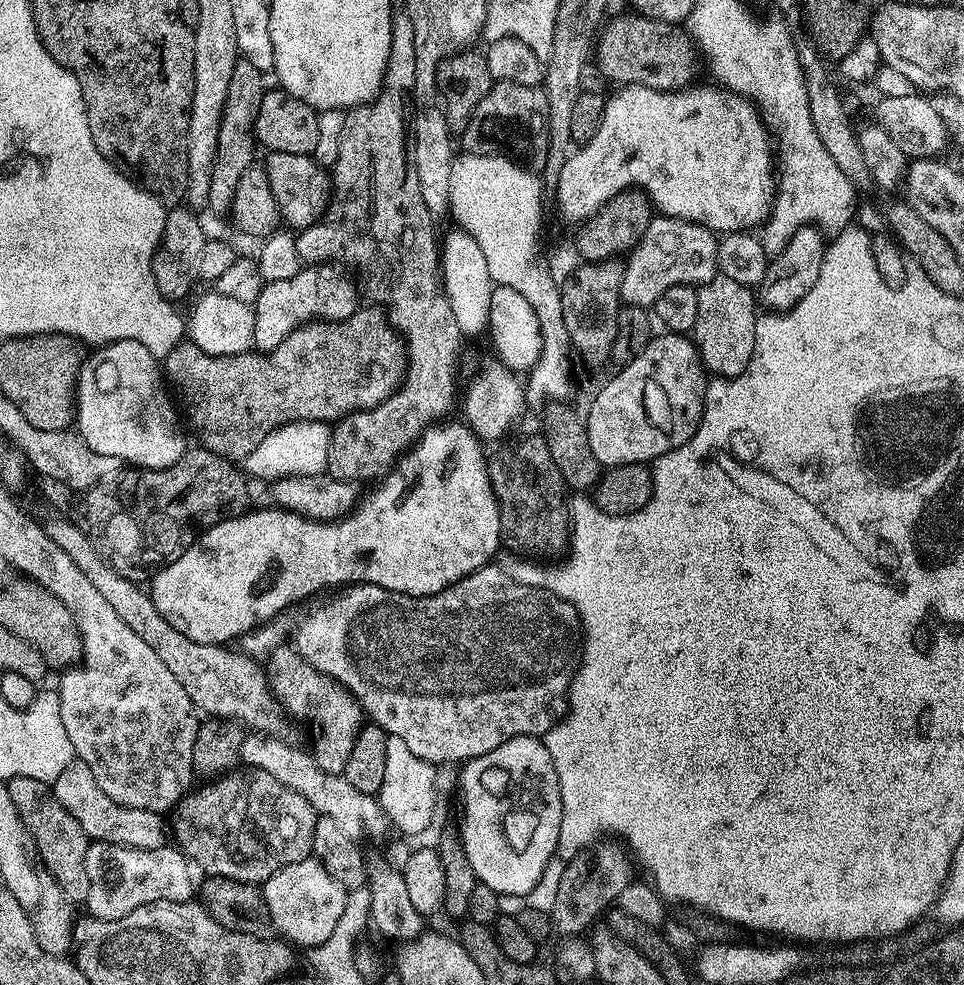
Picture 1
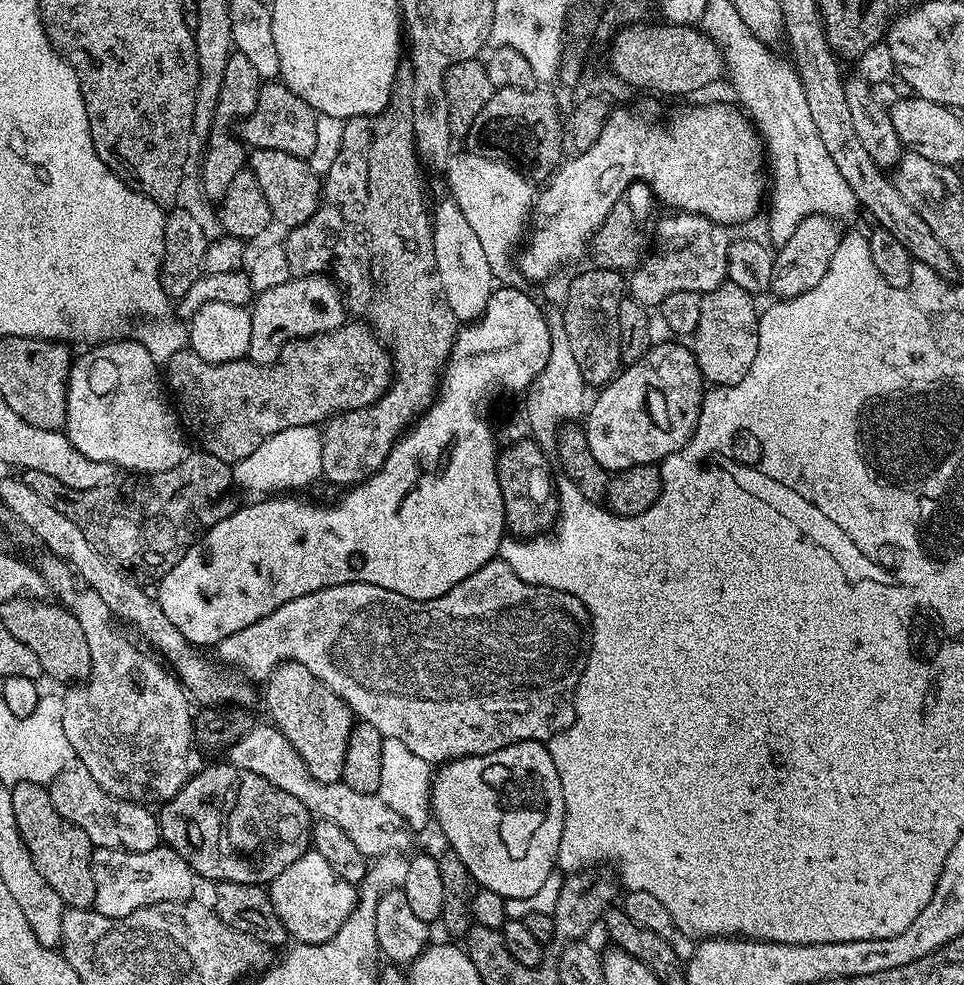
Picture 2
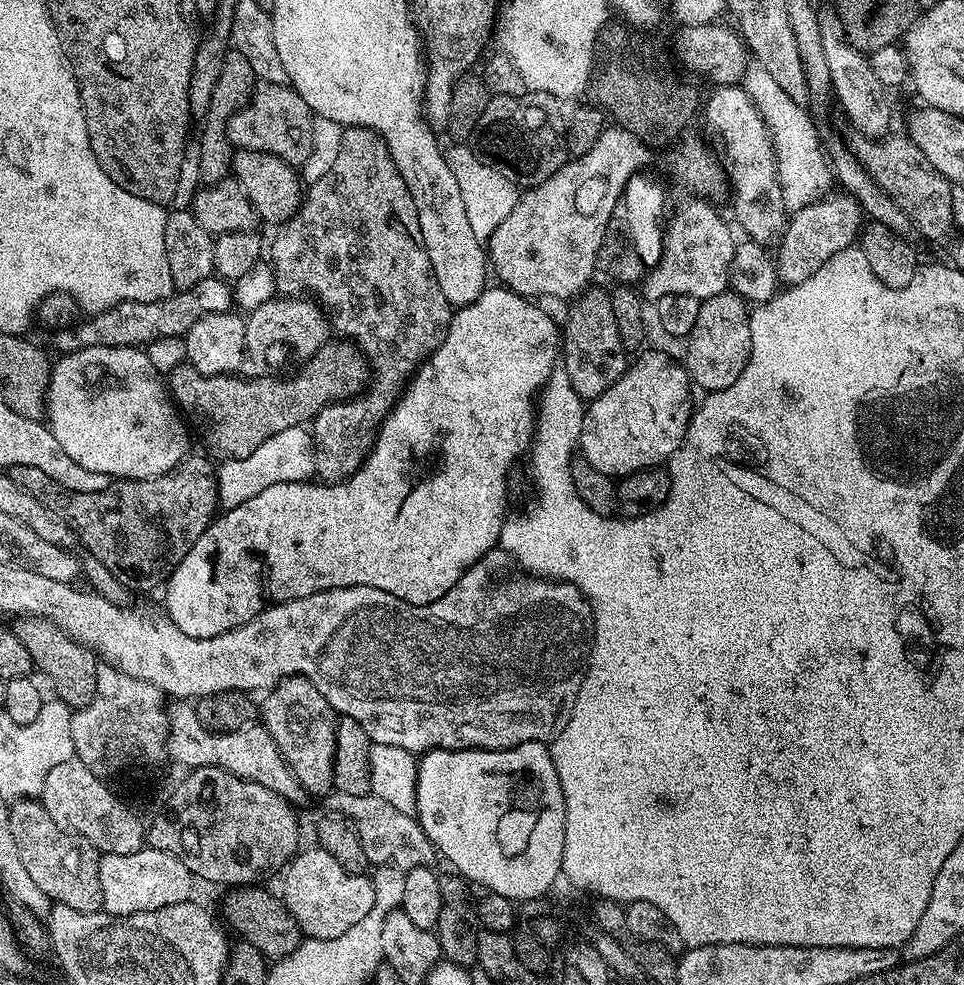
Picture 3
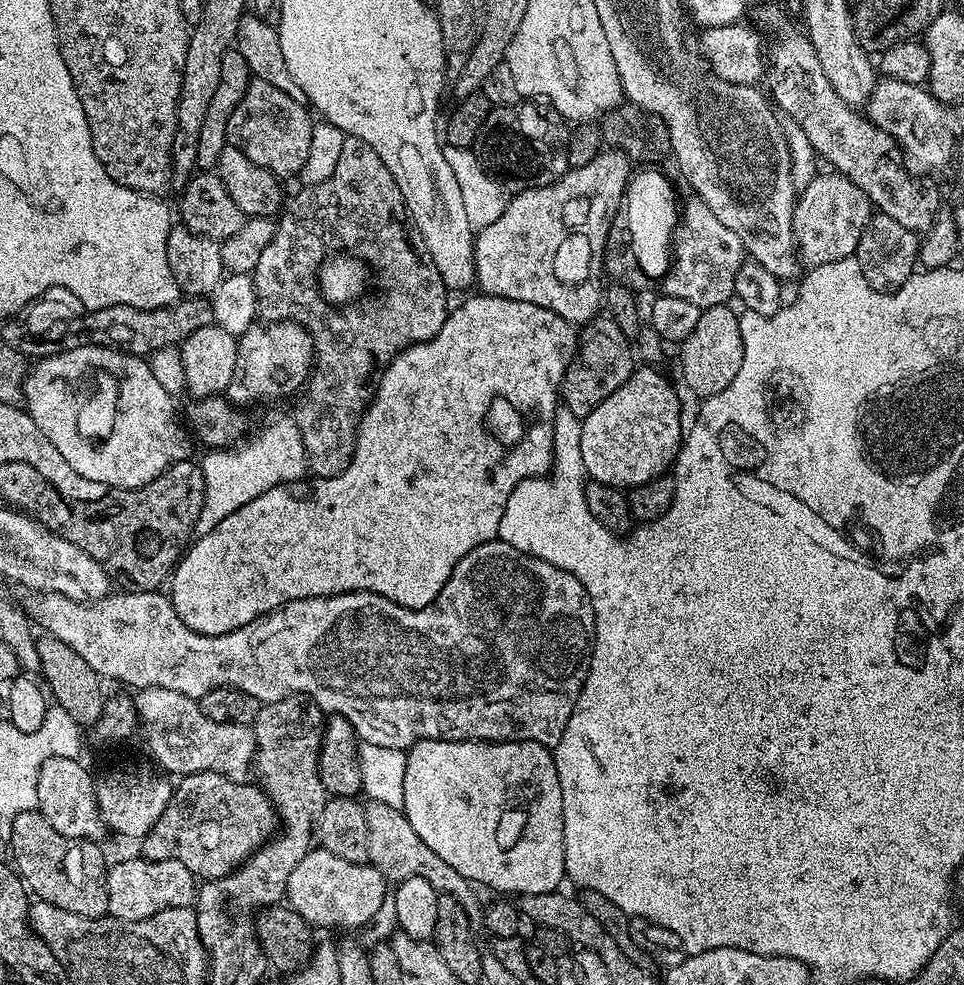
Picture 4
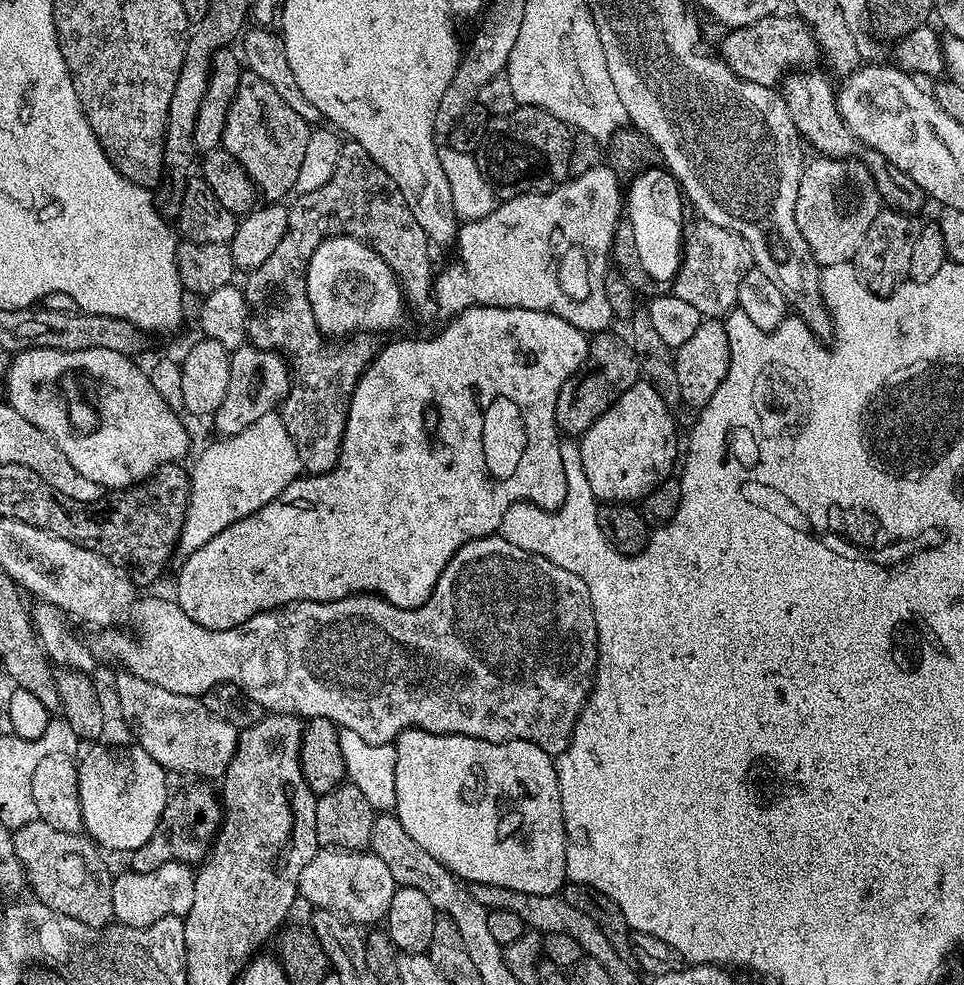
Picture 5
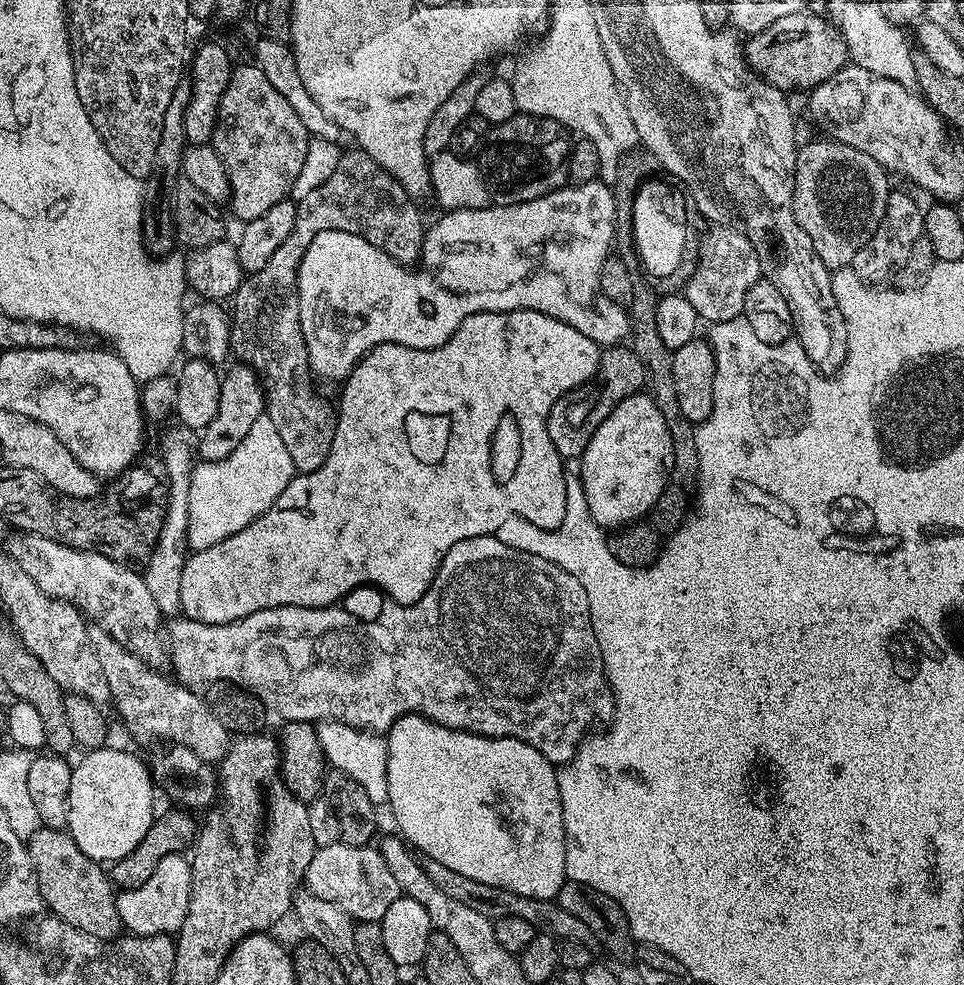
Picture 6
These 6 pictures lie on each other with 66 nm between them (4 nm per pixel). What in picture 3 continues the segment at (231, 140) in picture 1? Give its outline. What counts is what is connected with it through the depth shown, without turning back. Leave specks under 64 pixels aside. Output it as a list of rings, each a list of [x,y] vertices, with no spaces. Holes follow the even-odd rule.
[[[229,50],[224,53],[222,74],[218,74],[218,86],[214,86],[208,113],[202,117],[204,129],[200,132],[200,176],[205,180],[205,185],[211,186],[220,180],[229,179],[234,146],[228,141],[228,123],[235,112],[242,110],[242,106],[250,102],[252,90],[257,83],[250,61],[241,52]]]

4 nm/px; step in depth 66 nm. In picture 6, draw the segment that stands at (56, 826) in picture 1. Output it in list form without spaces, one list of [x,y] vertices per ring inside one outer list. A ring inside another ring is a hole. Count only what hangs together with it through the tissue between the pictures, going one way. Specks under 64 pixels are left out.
[[[42,826],[27,837],[26,843],[47,911],[86,934],[94,934],[99,940],[117,939],[122,925],[116,905],[117,893],[109,873],[105,869],[103,872],[97,861],[86,858],[67,831],[59,828]]]

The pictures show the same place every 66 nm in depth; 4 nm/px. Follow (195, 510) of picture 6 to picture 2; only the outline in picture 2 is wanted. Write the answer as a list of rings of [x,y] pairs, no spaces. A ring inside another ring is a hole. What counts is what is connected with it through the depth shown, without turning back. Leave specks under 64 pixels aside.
[[[317,425],[290,426],[290,430],[282,430],[278,434],[268,436],[250,458],[235,461],[232,468],[232,479],[248,492],[256,494],[280,494],[283,488],[302,488],[323,477],[322,444],[324,438]]]

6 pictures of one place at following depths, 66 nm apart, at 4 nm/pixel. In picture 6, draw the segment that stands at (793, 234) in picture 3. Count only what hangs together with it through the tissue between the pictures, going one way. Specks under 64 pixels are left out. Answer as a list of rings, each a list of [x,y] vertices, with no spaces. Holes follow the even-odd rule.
[[[823,138],[801,143],[796,153],[796,169],[792,179],[792,209],[802,230],[814,242],[818,258],[829,270],[851,265],[854,254],[874,234],[886,214],[890,191],[889,173],[870,154],[854,150],[854,146]]]

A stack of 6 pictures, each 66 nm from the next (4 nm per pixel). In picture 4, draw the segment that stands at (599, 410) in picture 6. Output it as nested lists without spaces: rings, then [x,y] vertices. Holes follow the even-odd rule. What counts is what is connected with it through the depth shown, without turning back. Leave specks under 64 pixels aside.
[[[597,314],[579,329],[576,354],[560,383],[559,399],[563,407],[565,404],[577,418],[589,416],[594,406],[614,394],[614,390],[618,390],[632,377],[632,356],[634,358],[633,345],[629,336],[618,330],[618,322],[614,322],[607,314]]]

